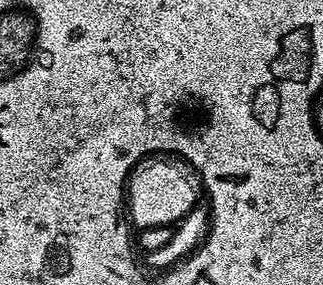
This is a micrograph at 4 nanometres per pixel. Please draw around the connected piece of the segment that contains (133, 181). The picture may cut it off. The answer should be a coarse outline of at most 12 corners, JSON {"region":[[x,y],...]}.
{"region":[[150,147],[123,167],[120,213],[130,235],[161,247],[207,183],[178,147]]}

